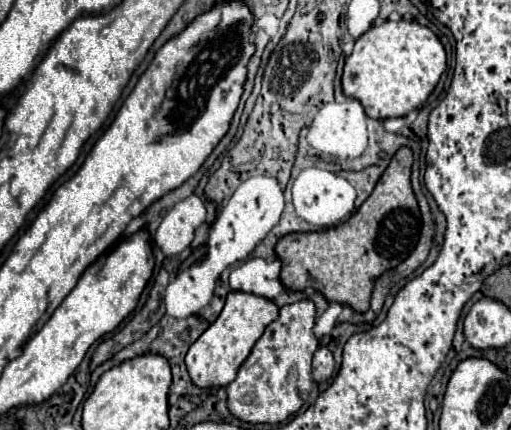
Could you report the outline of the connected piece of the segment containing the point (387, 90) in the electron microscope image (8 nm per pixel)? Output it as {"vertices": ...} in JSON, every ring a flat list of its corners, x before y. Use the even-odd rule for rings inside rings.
{"vertices":[[386,20,374,24,356,40,352,54,344,62,342,92,344,96,356,98,370,118,402,118,426,102,444,70,444,46,430,28,408,20]]}

